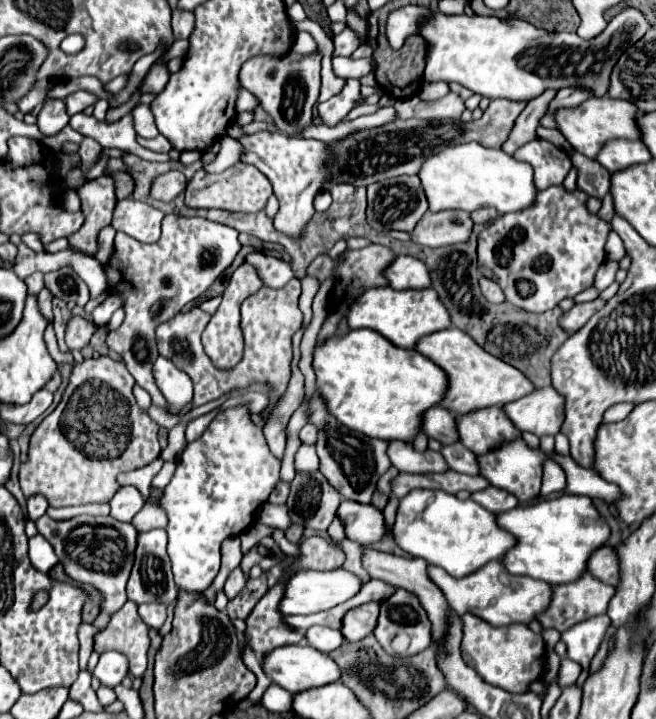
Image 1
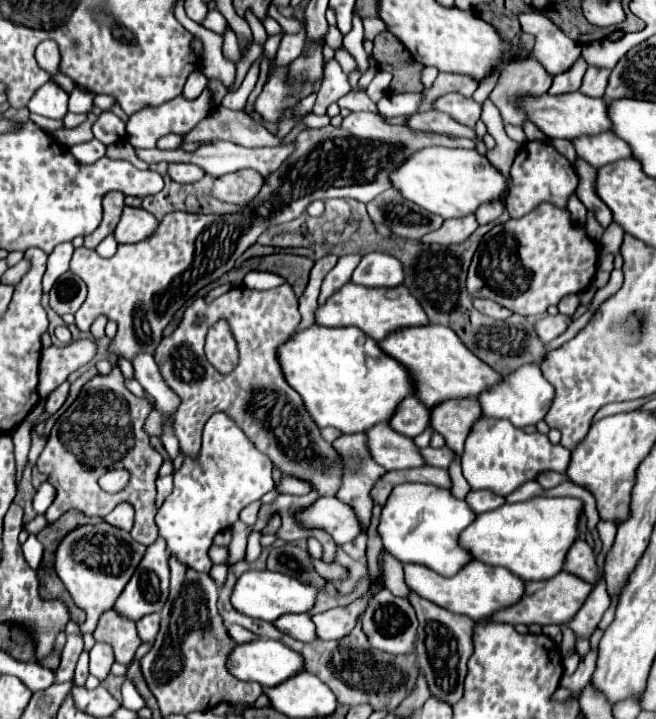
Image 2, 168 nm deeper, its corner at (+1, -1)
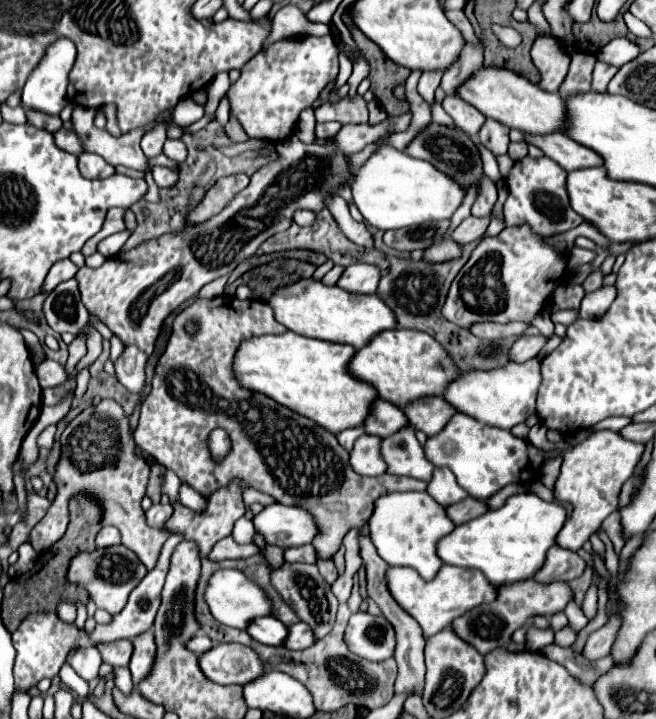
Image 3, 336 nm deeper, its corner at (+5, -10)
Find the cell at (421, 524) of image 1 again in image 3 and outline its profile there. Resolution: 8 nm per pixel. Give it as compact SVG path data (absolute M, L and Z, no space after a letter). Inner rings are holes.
M392 492L382 496L378 504L374 504L374 514L368 524L372 544L380 558L390 566L410 566L424 580L434 580L438 570L444 566L436 554L436 544L456 528L446 516L444 506L440 506L428 492Z

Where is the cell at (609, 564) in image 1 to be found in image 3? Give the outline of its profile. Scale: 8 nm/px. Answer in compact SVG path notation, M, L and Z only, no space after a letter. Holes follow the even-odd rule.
M554 546L550 548L550 556L546 556L546 564L542 566L542 572L538 572L534 580L542 584L570 582L574 578L580 578L584 568L586 568L586 562L576 552Z

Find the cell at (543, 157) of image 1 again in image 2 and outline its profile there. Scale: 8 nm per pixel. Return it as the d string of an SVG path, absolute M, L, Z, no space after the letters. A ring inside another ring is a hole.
M526 141L512 165L510 171L514 183L506 201L506 209L512 219L520 219L522 215L530 213L534 207L542 203L552 203L554 207L566 209L568 197L576 191L578 187L578 177L566 157L562 157L550 143L540 143L540 141Z

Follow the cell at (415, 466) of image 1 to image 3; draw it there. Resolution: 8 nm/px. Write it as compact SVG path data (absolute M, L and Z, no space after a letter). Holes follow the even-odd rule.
M362 434L354 450L350 452L350 464L352 468L362 476L382 476L386 472L386 462L380 454L380 438L372 434Z

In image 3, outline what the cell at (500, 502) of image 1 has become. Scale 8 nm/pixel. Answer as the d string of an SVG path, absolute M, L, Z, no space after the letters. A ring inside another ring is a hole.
M468 496L466 500L448 506L448 508L446 508L446 514L448 514L448 518L450 518L454 524L464 524L466 520L472 520L472 518L482 516L486 510L488 510L488 504L484 504L484 502L474 500L474 498Z

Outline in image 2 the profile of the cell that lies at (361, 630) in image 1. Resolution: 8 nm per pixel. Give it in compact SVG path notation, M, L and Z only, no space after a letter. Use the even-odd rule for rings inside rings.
M380 581L376 585L370 585L370 595L364 595L346 607L336 607L336 609L328 609L324 613L312 615L316 631L318 631L318 639L340 639L340 637L348 635L354 629L356 619L364 613L370 597L374 593L378 593L378 589L382 589L382 587L384 585Z

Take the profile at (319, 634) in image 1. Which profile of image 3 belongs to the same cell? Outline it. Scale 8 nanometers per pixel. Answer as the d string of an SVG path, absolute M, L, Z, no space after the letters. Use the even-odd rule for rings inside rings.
M264 616L260 620L254 620L254 624L250 624L250 630L246 632L254 640L268 646L282 646L288 638L288 628L274 616Z

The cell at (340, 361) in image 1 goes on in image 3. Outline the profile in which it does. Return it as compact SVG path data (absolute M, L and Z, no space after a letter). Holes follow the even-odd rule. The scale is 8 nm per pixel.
M294 332L278 336L268 334L242 342L234 360L234 372L242 386L278 400L278 404L314 420L332 434L340 434L346 428L364 426L374 402L380 398L372 384L350 372L354 352L350 344L334 344Z

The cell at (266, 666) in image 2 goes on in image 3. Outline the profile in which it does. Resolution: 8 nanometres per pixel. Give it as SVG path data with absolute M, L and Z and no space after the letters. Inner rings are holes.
M216 644L202 654L202 672L216 684L246 686L264 672L260 656L244 644Z

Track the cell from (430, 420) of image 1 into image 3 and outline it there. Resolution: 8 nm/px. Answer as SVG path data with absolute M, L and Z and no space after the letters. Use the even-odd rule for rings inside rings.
M378 400L378 404L374 404L374 412L370 412L370 420L366 420L364 424L364 430L368 434L388 438L406 426L408 426L408 418L402 408L386 400Z

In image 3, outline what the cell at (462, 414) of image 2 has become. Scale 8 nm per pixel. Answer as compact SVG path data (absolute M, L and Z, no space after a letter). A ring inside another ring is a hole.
M434 396L430 400L422 400L422 404L414 404L414 408L404 408L404 412L414 430L422 430L428 438L440 434L450 418L458 414L452 404L448 404L444 398Z

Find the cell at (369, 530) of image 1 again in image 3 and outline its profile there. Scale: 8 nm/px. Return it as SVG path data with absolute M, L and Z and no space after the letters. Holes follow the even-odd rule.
M284 504L266 506L260 514L254 516L254 526L258 532L262 532L268 544L282 550L290 546L312 544L320 532L310 512Z

